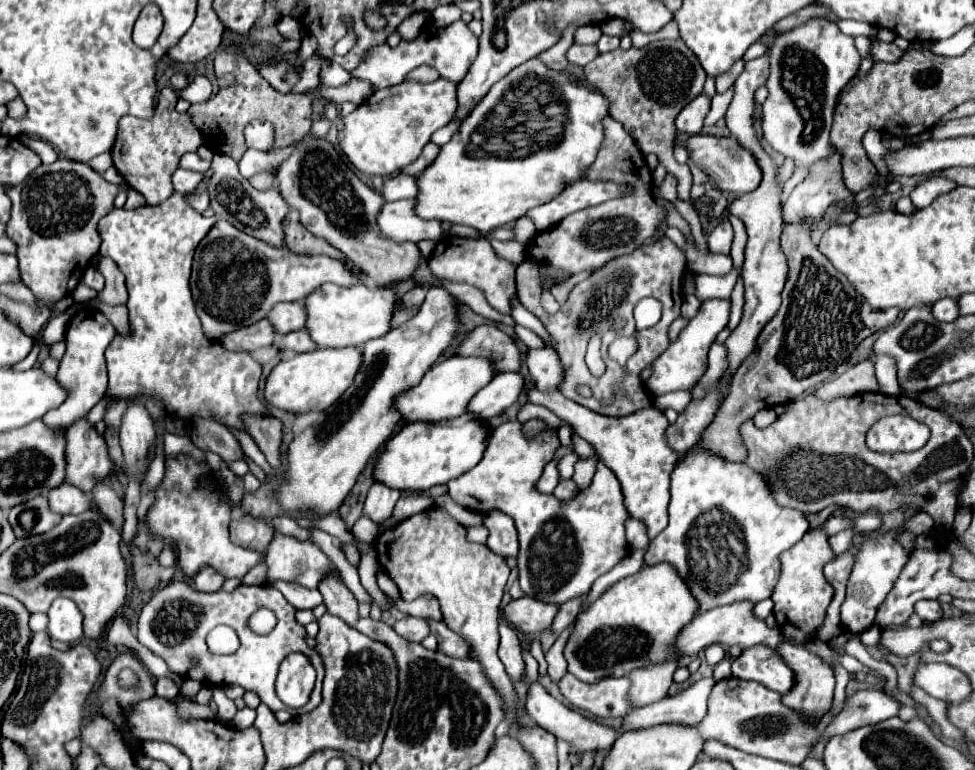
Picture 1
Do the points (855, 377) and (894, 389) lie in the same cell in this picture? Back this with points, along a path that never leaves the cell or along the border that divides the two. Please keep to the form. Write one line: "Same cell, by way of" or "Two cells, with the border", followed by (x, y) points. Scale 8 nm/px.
Two cells, with the border (874, 358), (875, 373), (876, 378), (880, 383), (880, 391)

